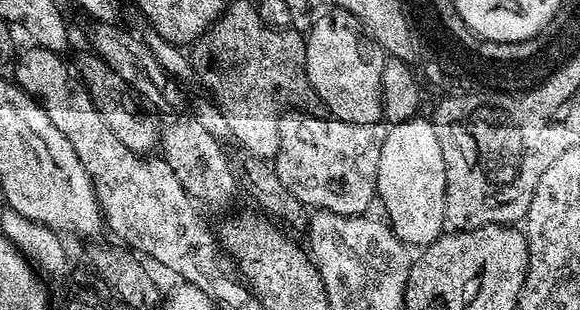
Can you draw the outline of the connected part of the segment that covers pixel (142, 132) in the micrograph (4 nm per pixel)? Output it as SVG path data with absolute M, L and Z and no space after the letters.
M86 49L77 57L76 63L74 62L74 71L80 82L88 88L88 95L94 101L98 113L102 113L102 121L106 121L106 125L114 129L114 137L118 137L118 141L122 141L126 149L144 157L159 148L161 120L158 121L154 116L147 115L140 108L141 100L137 98L128 83L122 81L118 73L114 73L114 69L105 59Z

